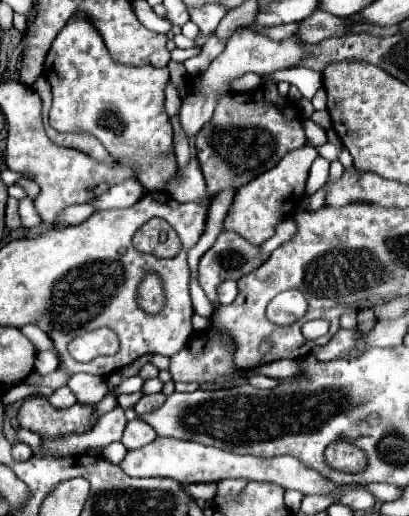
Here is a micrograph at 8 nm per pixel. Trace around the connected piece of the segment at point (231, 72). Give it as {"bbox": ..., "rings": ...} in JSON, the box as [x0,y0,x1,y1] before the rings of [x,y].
{"bbox":[181,27,305,135],"rings":[[[247,27],[247,29],[239,29],[233,33],[233,37],[229,39],[225,51],[209,65],[209,69],[201,75],[199,79],[199,85],[201,89],[197,93],[191,93],[185,101],[183,101],[183,107],[181,107],[181,125],[185,129],[187,135],[195,135],[207,121],[211,121],[213,117],[213,111],[217,107],[217,101],[221,95],[227,95],[231,89],[229,89],[229,83],[245,73],[257,73],[257,75],[267,75],[271,71],[277,71],[277,69],[285,69],[285,67],[293,67],[301,61],[301,57],[305,57],[303,53],[303,43],[291,35],[289,39],[277,43],[277,41],[271,41],[269,37],[265,35],[259,35],[253,31],[253,27]]]}

